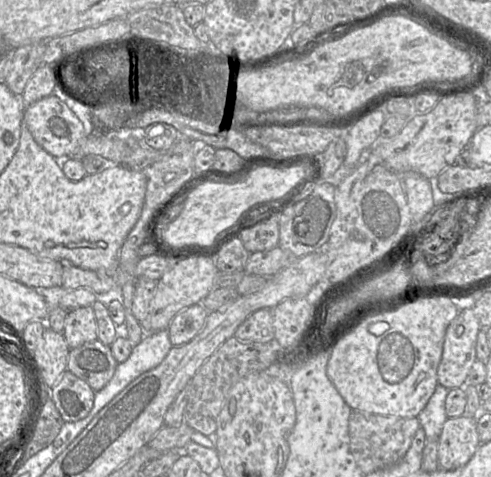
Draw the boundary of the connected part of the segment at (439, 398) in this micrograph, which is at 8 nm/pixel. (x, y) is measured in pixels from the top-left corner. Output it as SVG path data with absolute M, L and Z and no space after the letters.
M437 385L424 409L417 416L420 426L425 431L426 442L429 439L438 439L444 423L448 419L445 410L445 401L449 389Z

